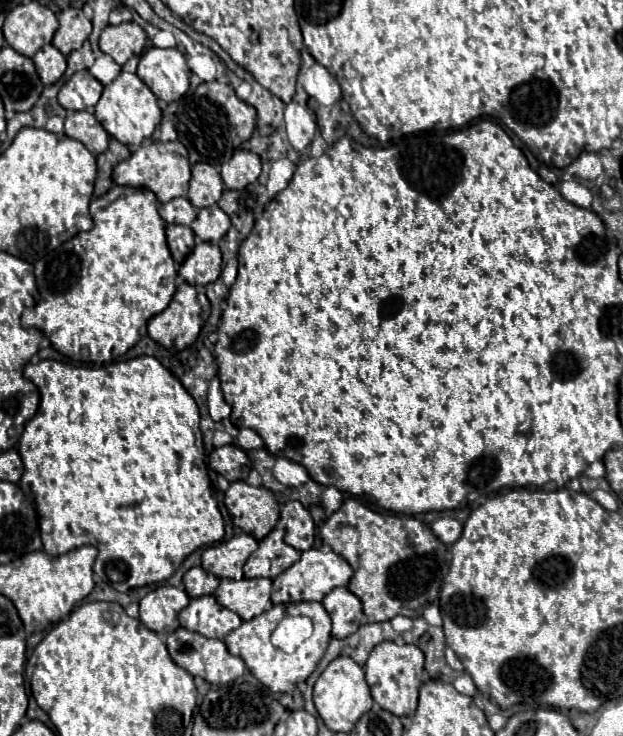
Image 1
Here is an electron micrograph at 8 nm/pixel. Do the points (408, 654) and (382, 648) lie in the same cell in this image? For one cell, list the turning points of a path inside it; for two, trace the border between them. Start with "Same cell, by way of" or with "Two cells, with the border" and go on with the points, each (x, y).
Same cell, by way of (395, 650)

